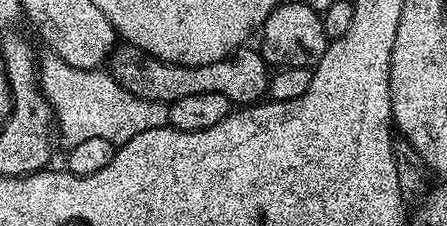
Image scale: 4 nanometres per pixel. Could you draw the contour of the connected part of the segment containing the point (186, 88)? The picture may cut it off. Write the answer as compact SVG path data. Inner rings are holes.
M127 43L117 44L110 58L113 79L134 95L151 101L171 103L186 95L226 95L233 106L247 107L259 102L268 92L270 66L255 48L241 47L229 57L205 65L179 65L144 53Z

